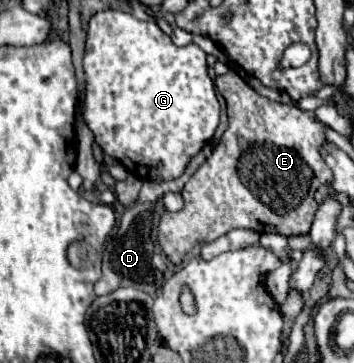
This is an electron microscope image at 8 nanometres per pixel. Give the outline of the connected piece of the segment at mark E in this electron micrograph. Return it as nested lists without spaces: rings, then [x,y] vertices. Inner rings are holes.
[[[227,72],[217,78],[217,88],[225,96],[229,128],[225,130],[219,144],[213,148],[209,160],[189,178],[181,196],[185,200],[183,210],[171,214],[163,212],[159,222],[159,244],[163,254],[173,262],[181,264],[181,258],[201,242],[211,242],[233,228],[251,228],[255,232],[277,232],[283,236],[307,234],[317,212],[313,194],[321,184],[333,182],[333,172],[325,166],[321,146],[327,142],[325,124],[315,112],[303,112],[297,106],[281,104],[257,94],[239,74]]]

